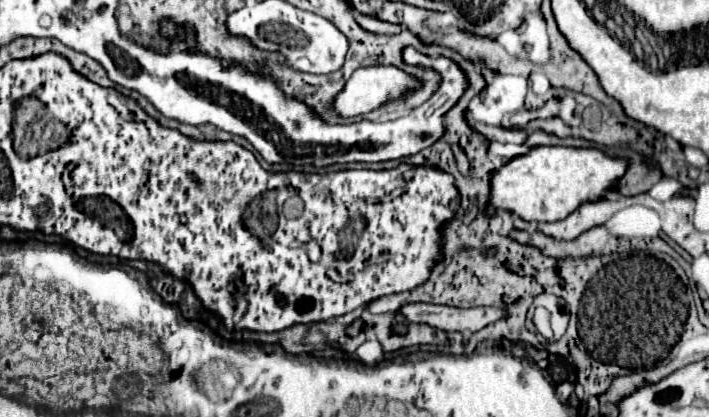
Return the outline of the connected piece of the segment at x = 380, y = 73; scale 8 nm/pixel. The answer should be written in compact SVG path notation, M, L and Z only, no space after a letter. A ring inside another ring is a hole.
M396 66L358 68L358 70L350 76L350 80L348 80L346 86L344 86L344 90L338 94L338 98L334 100L334 108L336 108L336 112L338 112L340 116L346 116L346 118L348 118L348 116L368 114L368 112L380 108L382 104L386 104L386 102L390 102L390 100L402 100L406 94L416 92L420 86L422 86L422 82L420 82L416 76L404 72L404 70L396 68Z

